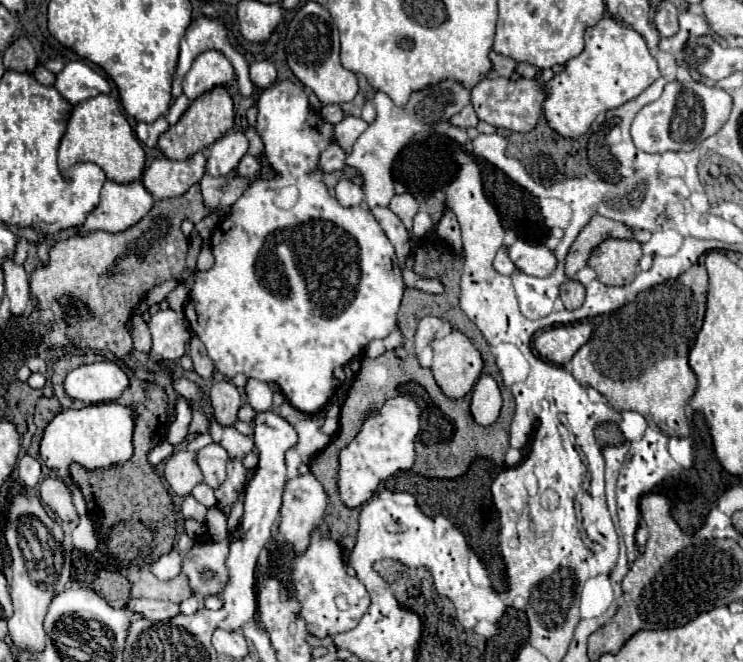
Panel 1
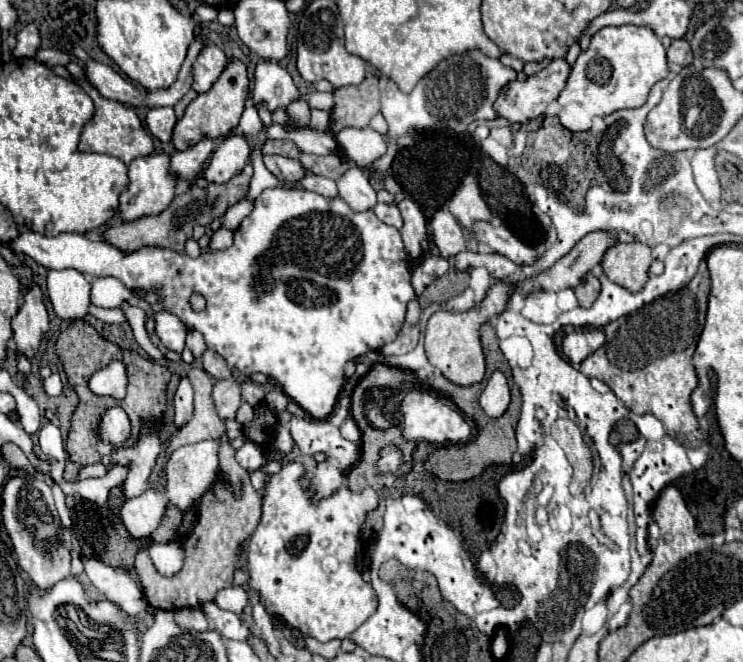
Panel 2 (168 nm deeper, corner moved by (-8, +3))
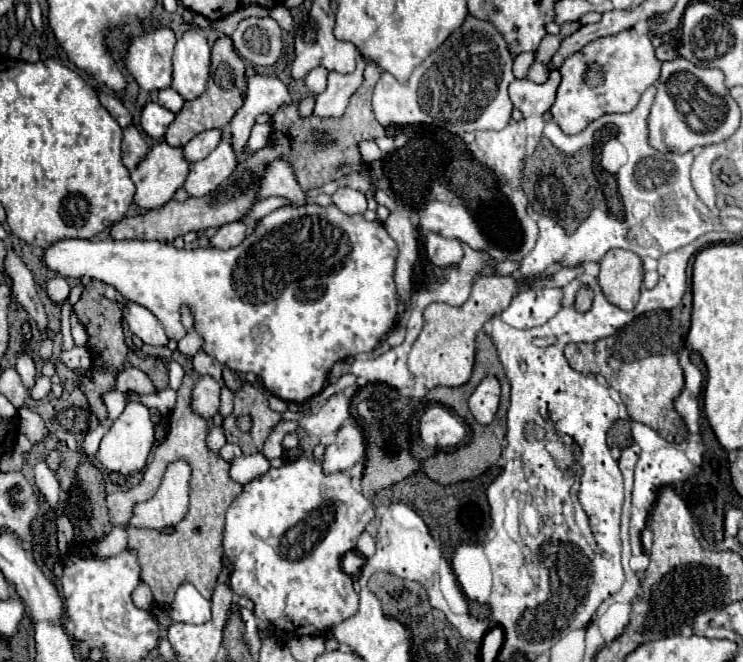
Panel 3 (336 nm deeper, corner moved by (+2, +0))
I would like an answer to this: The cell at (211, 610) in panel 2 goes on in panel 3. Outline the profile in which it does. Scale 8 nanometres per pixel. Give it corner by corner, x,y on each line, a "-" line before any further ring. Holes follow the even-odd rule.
182,584
170,604
170,618
184,624
204,624
210,620
212,602
206,600
192,584

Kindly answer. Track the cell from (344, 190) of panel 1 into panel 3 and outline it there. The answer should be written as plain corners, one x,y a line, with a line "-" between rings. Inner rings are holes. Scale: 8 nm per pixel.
338,188
332,194
332,202
344,212
344,214
364,214
366,212
366,196
354,188

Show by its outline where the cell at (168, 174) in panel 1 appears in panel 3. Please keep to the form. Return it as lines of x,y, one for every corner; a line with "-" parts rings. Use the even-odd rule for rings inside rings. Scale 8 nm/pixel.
214,128
214,130
204,130
200,132
196,138
192,138
186,146
184,146
184,154
190,162
194,160
202,160
206,158
222,140
222,130

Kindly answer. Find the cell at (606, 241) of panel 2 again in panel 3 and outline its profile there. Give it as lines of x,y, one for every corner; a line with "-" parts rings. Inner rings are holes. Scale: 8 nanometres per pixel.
478,276
470,298
462,306
430,304
424,310
424,328
408,354
408,368
418,378
424,376
426,390
436,386
462,386
472,376
476,334
482,330
484,322
500,314
512,300
514,292
520,288
514,276

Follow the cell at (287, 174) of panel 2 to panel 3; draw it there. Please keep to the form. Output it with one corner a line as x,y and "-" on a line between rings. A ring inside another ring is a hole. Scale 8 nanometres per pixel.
274,160
268,166
268,172
266,172
262,186
260,186
260,192
258,192
258,198
268,198
268,196
288,198
296,206
308,204
306,194
296,184
296,176
294,176
290,164
284,160

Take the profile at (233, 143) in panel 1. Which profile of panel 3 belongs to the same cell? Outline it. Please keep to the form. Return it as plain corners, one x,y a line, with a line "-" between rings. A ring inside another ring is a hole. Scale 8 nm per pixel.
222,140
210,152
210,156
192,164
192,170
182,188
188,192
188,196
194,196
194,198
206,196
232,174
236,164
238,162
236,162
234,148
230,146
230,142

